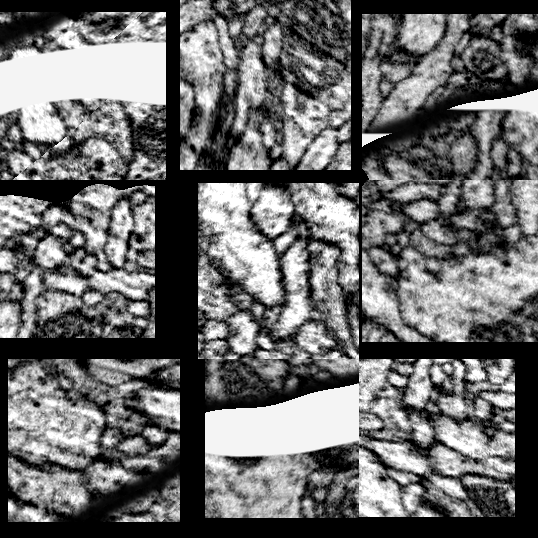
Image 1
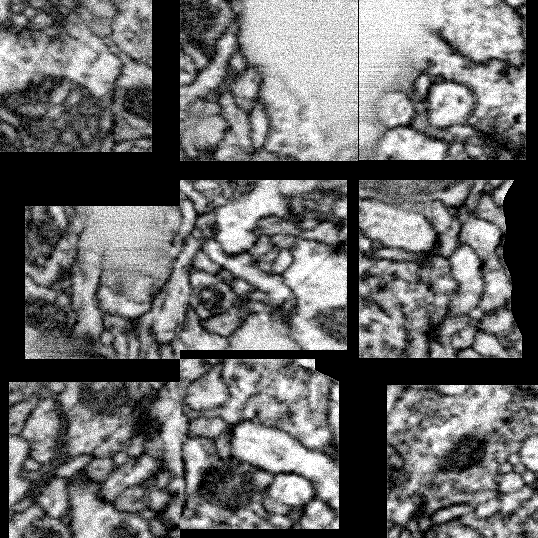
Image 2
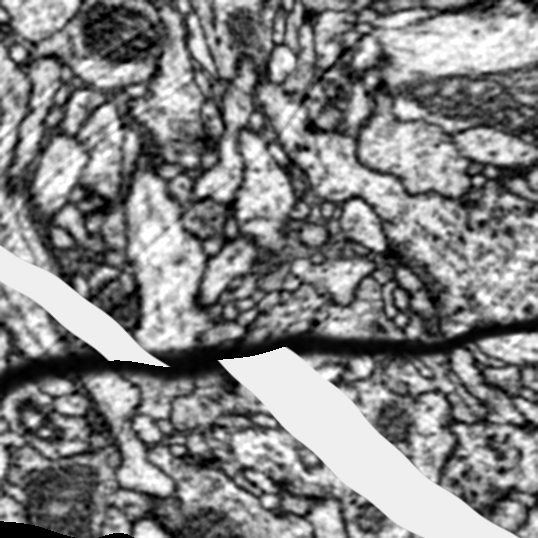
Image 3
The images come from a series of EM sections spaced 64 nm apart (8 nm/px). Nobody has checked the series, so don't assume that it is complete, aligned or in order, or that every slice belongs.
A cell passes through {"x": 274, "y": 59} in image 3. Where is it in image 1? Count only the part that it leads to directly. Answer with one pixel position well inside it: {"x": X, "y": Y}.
{"x": 272, "y": 209}

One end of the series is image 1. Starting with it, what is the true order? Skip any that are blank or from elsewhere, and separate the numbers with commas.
1, 2, 3

